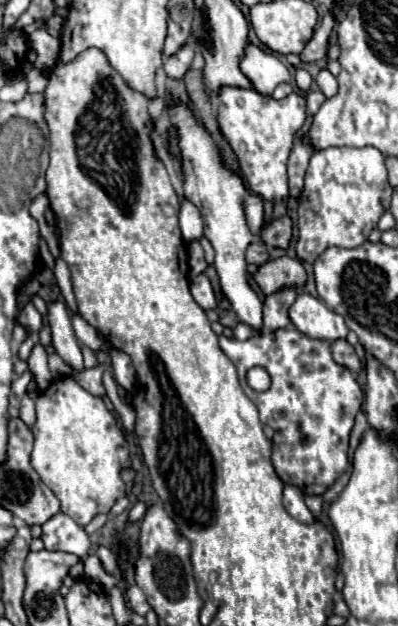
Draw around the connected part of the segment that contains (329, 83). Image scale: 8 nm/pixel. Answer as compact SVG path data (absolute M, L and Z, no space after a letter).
M323 69L319 75L317 75L317 85L319 89L325 93L325 97L333 97L337 93L337 79L327 71Z

